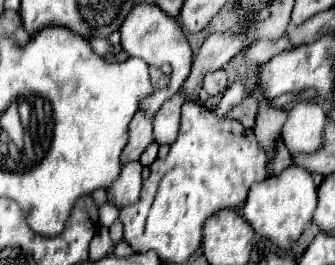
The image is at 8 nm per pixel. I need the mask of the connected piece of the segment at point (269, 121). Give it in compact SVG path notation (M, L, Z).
M260 89L254 91L254 97L260 99L260 113L256 117L254 135L258 143L264 147L266 155L272 159L276 153L276 143L282 137L282 127L286 123L286 111L274 111L272 107L268 107Z

